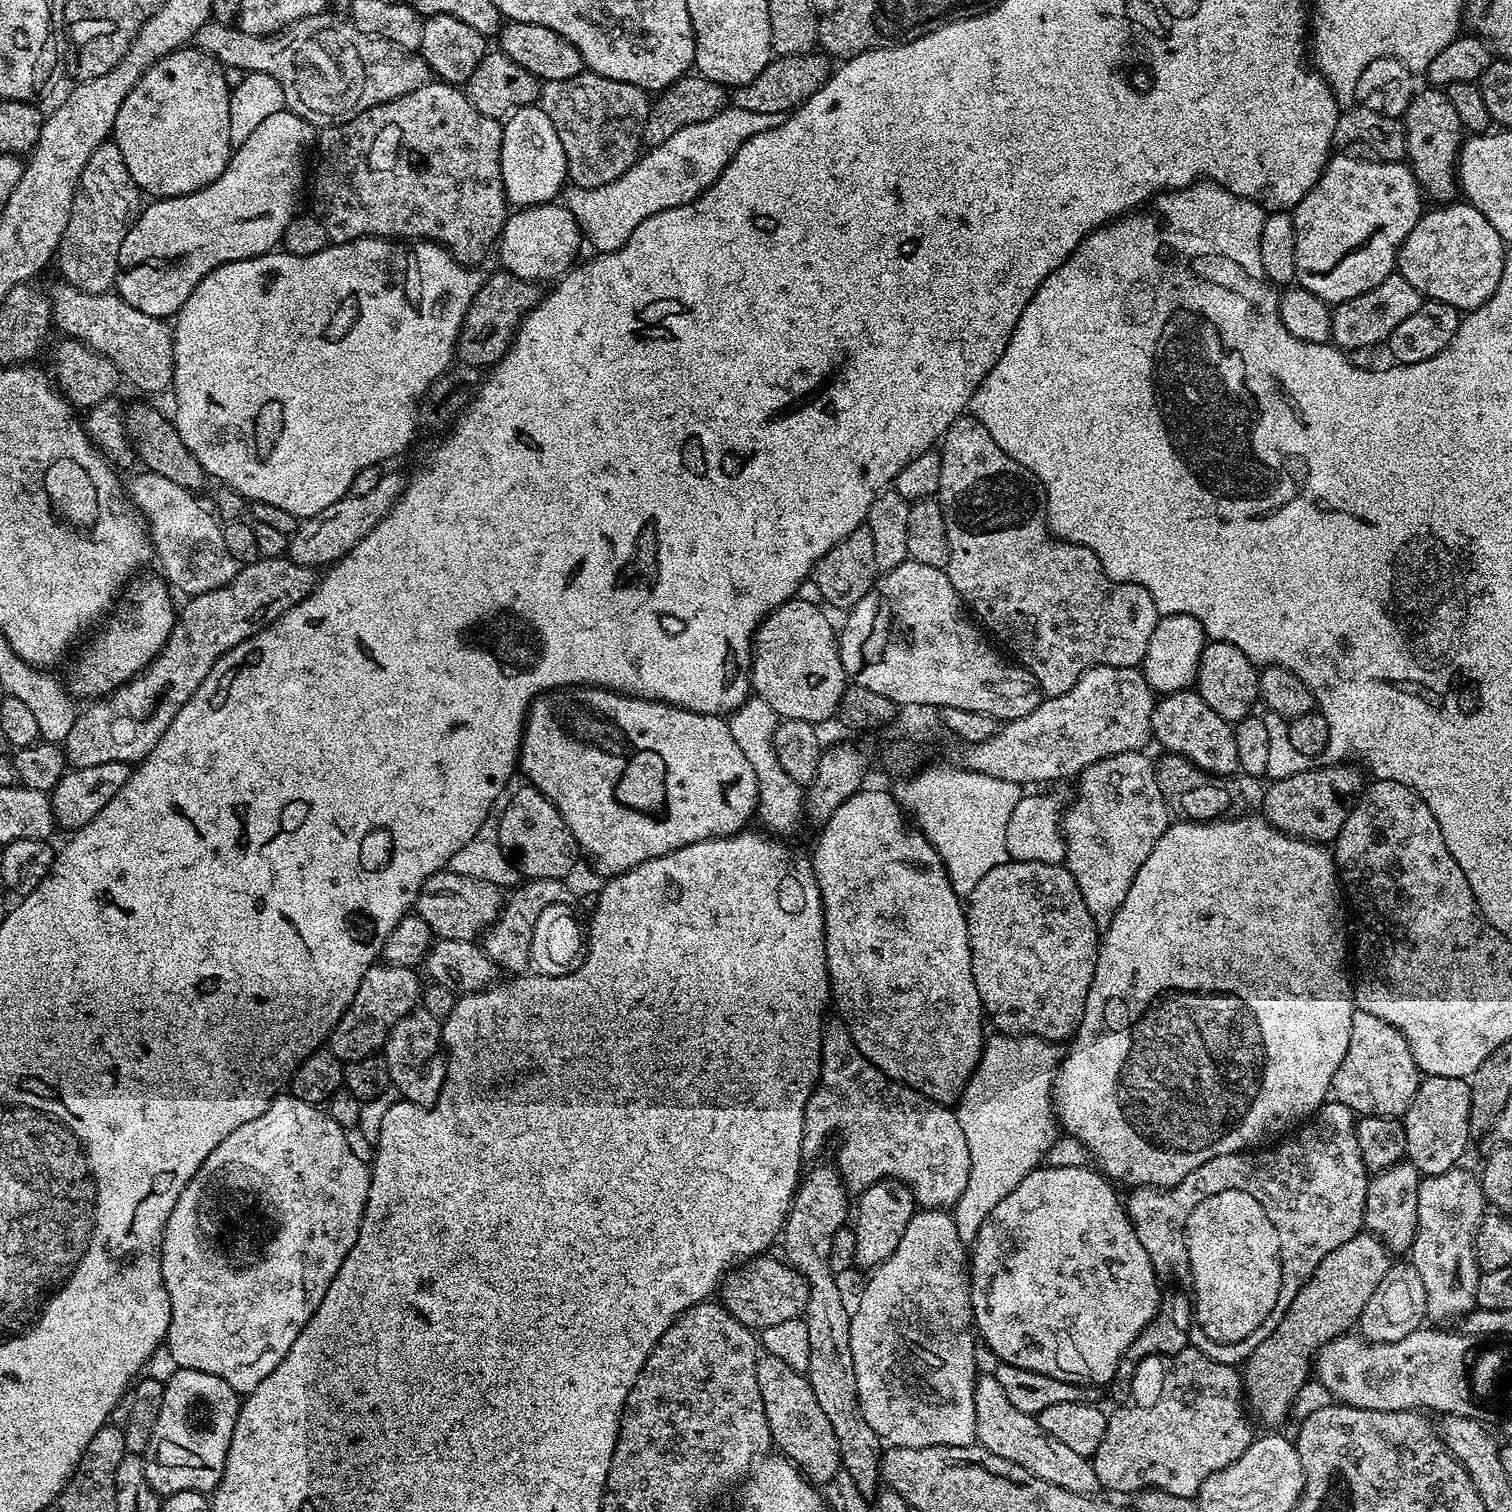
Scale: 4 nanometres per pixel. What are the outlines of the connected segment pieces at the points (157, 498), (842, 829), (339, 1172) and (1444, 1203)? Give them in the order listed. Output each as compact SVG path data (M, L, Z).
M144 470L141 473L131 480L129 486L127 483L126 492L127 495L129 492L135 506L150 520L149 539L152 541L157 563L160 562L162 566L161 573L165 581L175 591L180 590L184 592L183 595L189 596L217 589L232 580L237 574L238 565L226 548L221 532L222 526L217 517L209 509L205 510L193 491L186 490L154 472Z
M861 790L852 796L846 797L842 802L842 806L838 806L838 810L834 810L834 814L830 814L830 818L823 821L820 837L816 840L816 849L810 852L812 862L812 873L816 875L818 882L818 890L822 898L822 906L824 907L824 945L826 946L826 966L828 967L828 978L830 981L830 996L836 1000L835 1015L844 1022L844 1029L850 1034L850 1038L854 1038L854 1046L867 1058L871 1064L878 1070L882 1070L882 1074L886 1074L889 1080L897 1080L900 1084L905 1084L908 1088L913 1088L918 1094L925 1096L927 1100L933 1100L936 1104L955 1105L959 1101L960 1095L964 1093L964 1087L968 1084L968 1079L972 1077L972 1072L976 1068L976 1063L980 1060L980 1053L984 1051L984 1042L986 1039L986 1017L984 1015L984 1007L978 998L978 986L974 986L974 976L972 975L972 955L966 947L966 908L962 903L962 897L952 888L952 883L948 877L948 871L944 869L944 864L940 860L940 856L934 850L934 846L924 836L924 833L915 827L904 825L906 820L905 813L902 811L895 795L891 791L888 792L868 792L869 790Z
M278 1094L272 1100L272 1104L254 1122L246 1122L238 1126L234 1134L226 1134L214 1150L198 1166L194 1178L182 1190L178 1202L174 1202L174 1210L170 1210L170 1218L166 1222L164 1241L160 1247L160 1265L162 1266L162 1282L166 1286L166 1294L170 1294L170 1326L166 1337L166 1346L170 1354L174 1354L174 1362L177 1368L193 1368L202 1370L206 1374L221 1376L238 1394L253 1392L290 1354L290 1346L294 1346L294 1338L302 1334L306 1322L318 1310L318 1302L326 1298L326 1290L330 1290L330 1282L334 1282L334 1274L342 1266L346 1254L354 1246L354 1242L360 1233L360 1219L366 1206L366 1198L370 1190L370 1178L372 1177L369 1165L354 1155L346 1142L344 1128L330 1118L323 1107L302 1102L302 1098L294 1098L290 1094Z
M1462 1168L1421 1179L1418 1230L1410 1249L1410 1262L1421 1275L1426 1291L1426 1318L1431 1323L1458 1320L1475 1309L1480 1271L1474 1258L1473 1240L1485 1212L1479 1179Z

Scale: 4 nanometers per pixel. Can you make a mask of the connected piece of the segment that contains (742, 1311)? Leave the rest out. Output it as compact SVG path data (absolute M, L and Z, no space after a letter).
M761 1254L745 1260L721 1280L718 1289L719 1303L738 1322L750 1329L763 1330L778 1326L778 1322L790 1322L803 1313L808 1297L808 1284L783 1259L775 1260L772 1254Z

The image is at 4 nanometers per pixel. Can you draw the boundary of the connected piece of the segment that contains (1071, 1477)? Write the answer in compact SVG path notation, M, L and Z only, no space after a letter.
M994 1374L977 1375L974 1386L974 1418L976 1419L976 1440L980 1447L998 1454L998 1458L1006 1458L1042 1478L1042 1482L1050 1482L1054 1486L1062 1486L1062 1490L1070 1490L1074 1494L1091 1496L1100 1488L1098 1478L1092 1469L1092 1461L1082 1454L1074 1454L1058 1438L1050 1438L1046 1430L1042 1430L1039 1419L1022 1414L1022 1410L1014 1410L1002 1386L998 1386L998 1378Z

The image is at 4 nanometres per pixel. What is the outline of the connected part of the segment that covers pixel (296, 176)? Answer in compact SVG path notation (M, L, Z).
M287 110L270 114L270 118L264 119L254 134L246 138L246 142L235 145L226 170L222 170L214 182L185 196L153 199L152 205L149 208L147 205L141 211L140 217L126 234L118 254L120 271L114 288L120 299L142 310L142 314L172 318L180 311L186 298L194 294L194 286L198 286L198 282L202 282L202 278L206 278L206 274L218 266L273 251L283 241L286 226L297 215L296 199L300 191L306 188L304 151L311 144L313 147L314 129L310 122Z

